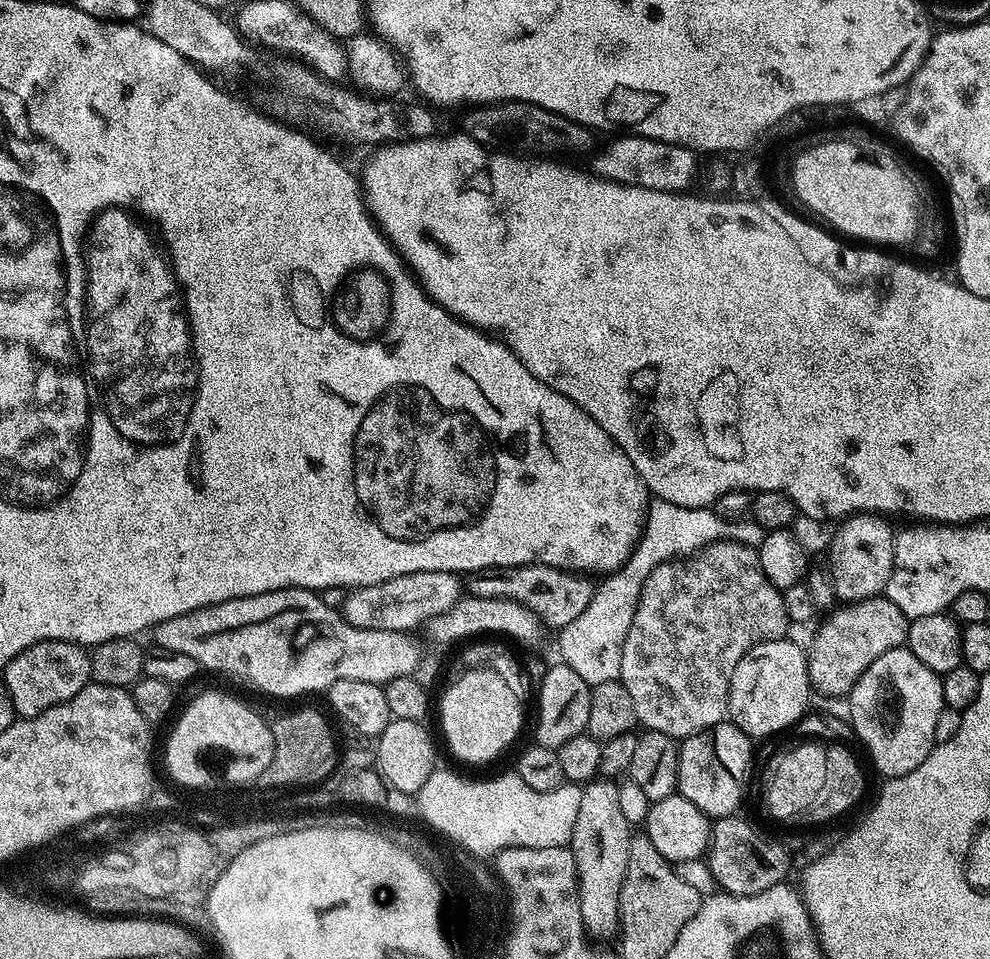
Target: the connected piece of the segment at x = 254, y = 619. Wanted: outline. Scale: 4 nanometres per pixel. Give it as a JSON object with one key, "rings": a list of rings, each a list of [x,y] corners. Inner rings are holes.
{"rings":[[[283,588],[257,596],[243,596],[211,604],[174,618],[166,618],[151,629],[150,636],[161,653],[186,654],[200,664],[201,669],[225,672],[240,680],[249,680],[256,688],[272,696],[304,696],[307,692],[323,693],[334,682],[374,682],[381,686],[394,678],[411,676],[421,656],[421,649],[409,633],[390,630],[359,629],[344,620],[310,588]]]}

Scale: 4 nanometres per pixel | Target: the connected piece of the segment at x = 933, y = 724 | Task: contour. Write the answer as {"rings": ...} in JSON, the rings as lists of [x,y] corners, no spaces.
{"rings":[[[907,646],[886,650],[882,658],[874,658],[848,693],[846,703],[846,716],[855,739],[868,747],[873,766],[884,778],[910,774],[914,766],[926,762],[937,745],[934,730],[938,726],[938,714],[946,706],[942,679],[930,666],[922,666]]]}

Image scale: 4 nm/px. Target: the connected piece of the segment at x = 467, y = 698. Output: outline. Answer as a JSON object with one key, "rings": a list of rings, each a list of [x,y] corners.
{"rings":[[[476,666],[473,667],[471,670],[464,670],[468,672],[464,672],[461,674],[460,677],[457,678],[456,681],[453,682],[452,685],[449,686],[448,689],[444,692],[444,697],[441,700],[438,700],[438,712],[440,708],[440,724],[444,727],[444,736],[448,739],[448,748],[450,751],[453,752],[454,755],[457,756],[460,760],[465,760],[468,764],[484,764],[487,760],[492,760],[495,758],[499,752],[504,752],[507,750],[508,747],[511,746],[512,743],[516,740],[516,735],[520,732],[520,727],[524,724],[524,712],[520,709],[520,700],[516,697],[516,692],[514,689],[508,685],[508,680],[504,676],[499,676],[496,672],[491,672],[491,667],[488,666]]]}

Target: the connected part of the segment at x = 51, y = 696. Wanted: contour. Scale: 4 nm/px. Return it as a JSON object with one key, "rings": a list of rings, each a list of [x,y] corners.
{"rings":[[[43,640],[22,650],[22,654],[15,656],[2,670],[2,682],[6,690],[10,690],[10,698],[14,702],[17,717],[37,716],[50,710],[50,706],[58,706],[74,698],[74,694],[78,694],[78,690],[85,688],[92,680],[88,657],[89,653],[81,645],[72,644],[69,640]]]}

